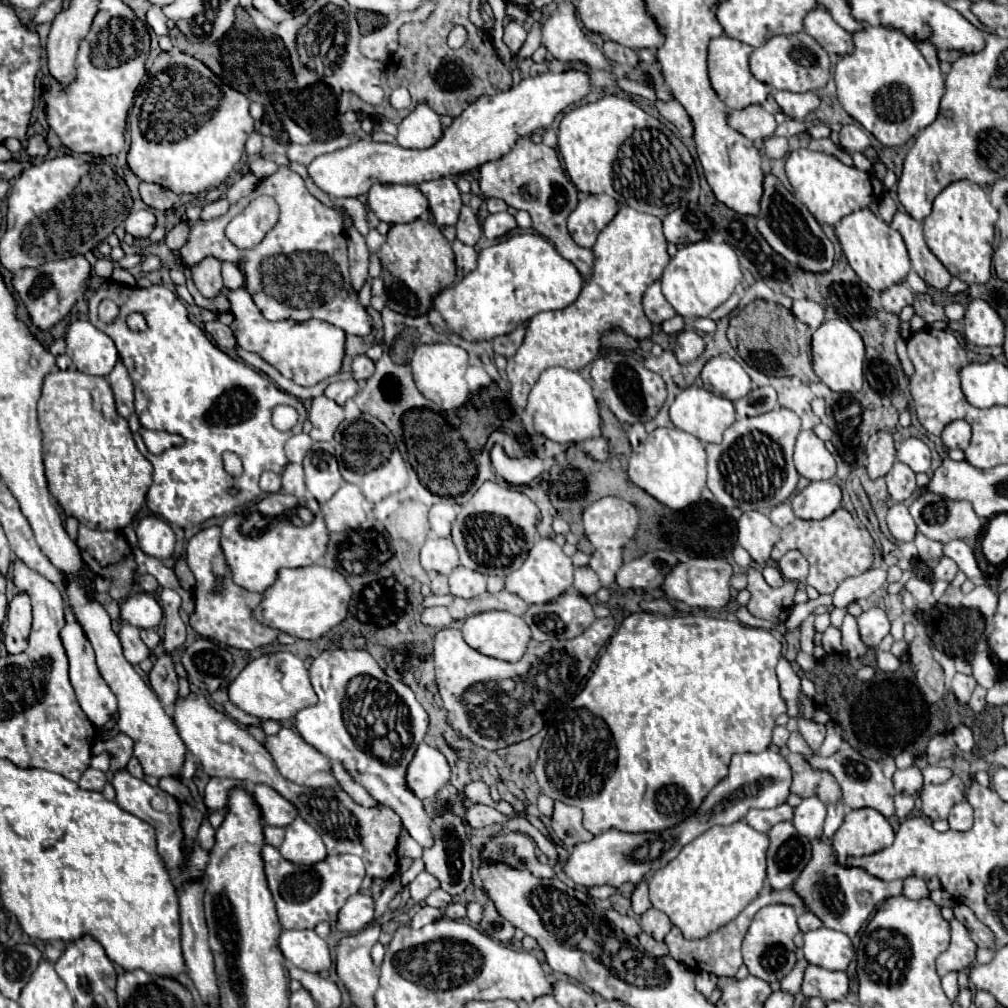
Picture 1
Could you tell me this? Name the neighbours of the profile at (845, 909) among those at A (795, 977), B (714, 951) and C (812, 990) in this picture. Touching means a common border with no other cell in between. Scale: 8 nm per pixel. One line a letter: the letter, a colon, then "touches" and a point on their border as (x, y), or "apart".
A: apart
B: touches (800, 897)
C: apart

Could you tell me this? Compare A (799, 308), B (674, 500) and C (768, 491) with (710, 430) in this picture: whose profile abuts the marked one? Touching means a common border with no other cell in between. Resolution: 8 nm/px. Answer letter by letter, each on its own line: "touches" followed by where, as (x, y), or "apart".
A: apart
B: touches (689, 433)
C: touches (723, 432)

